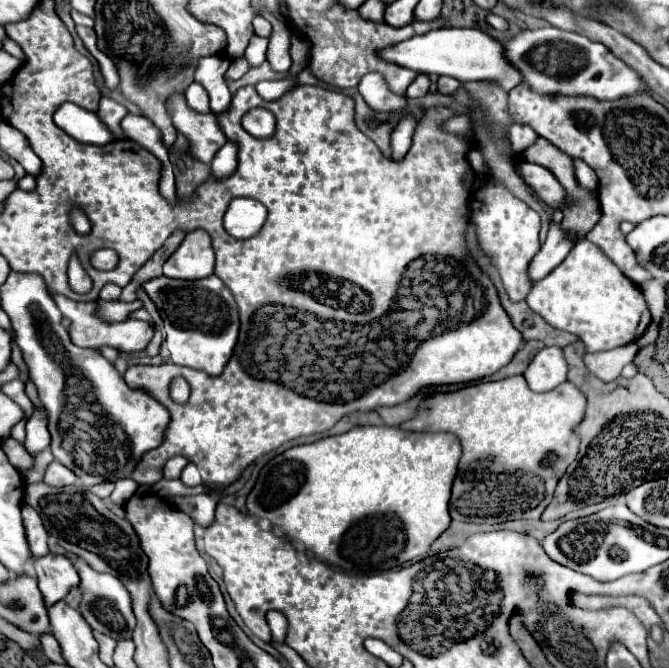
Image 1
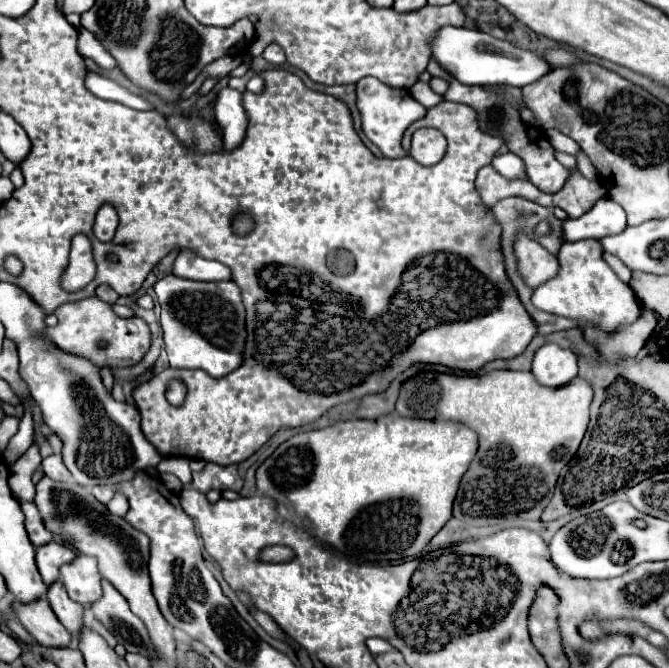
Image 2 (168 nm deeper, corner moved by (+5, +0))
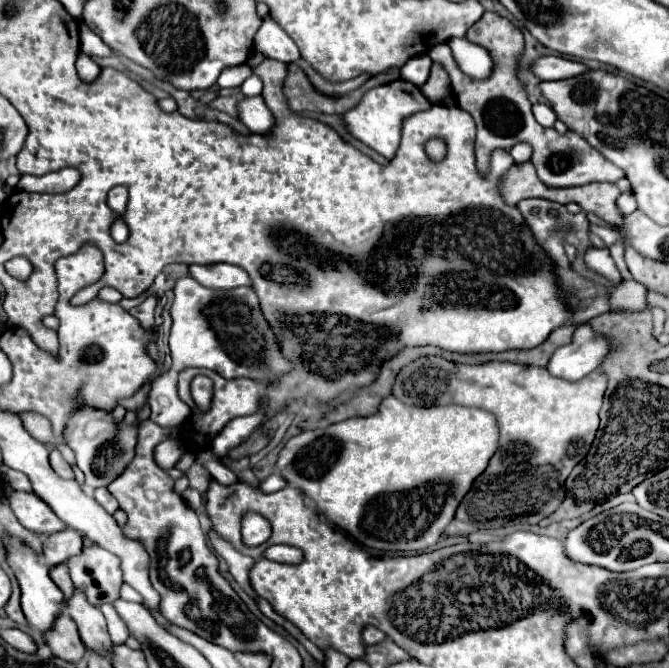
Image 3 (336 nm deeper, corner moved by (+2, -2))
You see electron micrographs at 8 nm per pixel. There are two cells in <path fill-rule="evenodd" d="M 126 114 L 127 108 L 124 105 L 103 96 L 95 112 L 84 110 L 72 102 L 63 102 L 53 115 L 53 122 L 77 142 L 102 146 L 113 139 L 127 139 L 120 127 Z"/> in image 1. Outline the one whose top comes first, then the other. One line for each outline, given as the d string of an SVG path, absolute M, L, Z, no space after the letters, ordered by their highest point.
M103 96L99 100L98 111L95 111L95 114L104 123L104 126L108 128L113 139L127 139L126 134L120 127L122 118L127 114L127 108L124 105L119 104L111 97Z
M63 102L53 115L53 122L68 136L82 144L102 146L113 141L112 134L95 112L84 110L72 102Z

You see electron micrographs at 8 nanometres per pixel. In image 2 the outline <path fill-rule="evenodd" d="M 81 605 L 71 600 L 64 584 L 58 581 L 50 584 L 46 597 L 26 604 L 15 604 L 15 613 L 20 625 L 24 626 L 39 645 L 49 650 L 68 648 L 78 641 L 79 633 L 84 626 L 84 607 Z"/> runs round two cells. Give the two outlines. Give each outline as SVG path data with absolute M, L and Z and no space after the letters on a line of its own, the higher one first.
M61 581L50 584L46 597L59 622L71 634L73 642L78 641L79 633L84 626L82 604L71 600Z
M47 597L26 604L15 604L15 613L20 625L39 645L50 650L68 648L74 644L71 634L51 609Z

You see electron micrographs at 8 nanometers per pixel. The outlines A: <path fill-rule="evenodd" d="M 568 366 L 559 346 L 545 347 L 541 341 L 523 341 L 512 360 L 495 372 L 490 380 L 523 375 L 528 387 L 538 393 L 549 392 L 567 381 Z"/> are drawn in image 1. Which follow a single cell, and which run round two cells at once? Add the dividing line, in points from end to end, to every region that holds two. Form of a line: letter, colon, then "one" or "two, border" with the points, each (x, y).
A: two, border (544, 346), (530, 360), (524, 368), (523, 374)

